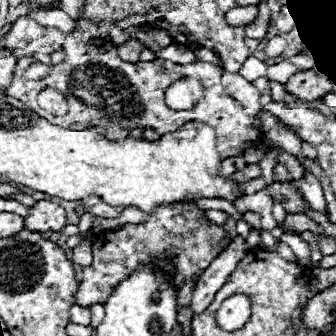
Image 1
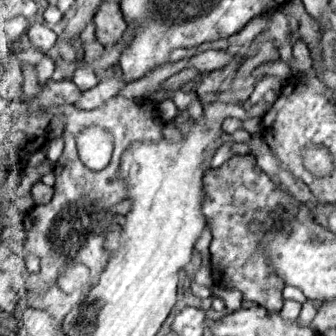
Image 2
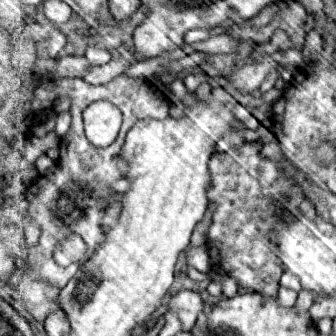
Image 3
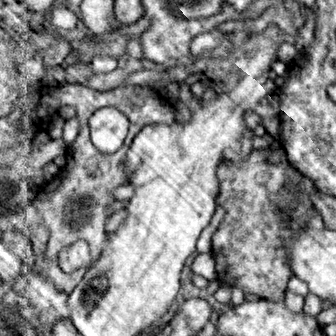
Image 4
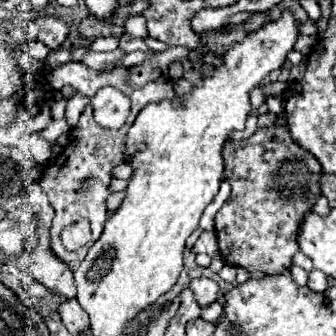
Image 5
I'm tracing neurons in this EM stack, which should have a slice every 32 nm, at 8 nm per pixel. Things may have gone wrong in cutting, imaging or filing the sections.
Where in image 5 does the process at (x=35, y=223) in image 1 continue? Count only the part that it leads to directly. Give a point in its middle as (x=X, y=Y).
(x=205, y=291)

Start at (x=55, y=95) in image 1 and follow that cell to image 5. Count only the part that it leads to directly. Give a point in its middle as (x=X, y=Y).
(x=75, y=237)

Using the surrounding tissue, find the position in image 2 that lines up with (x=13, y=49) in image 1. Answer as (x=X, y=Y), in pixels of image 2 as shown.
(x=17, y=308)

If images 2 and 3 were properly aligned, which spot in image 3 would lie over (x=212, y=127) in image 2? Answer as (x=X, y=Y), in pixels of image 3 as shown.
(x=220, y=111)

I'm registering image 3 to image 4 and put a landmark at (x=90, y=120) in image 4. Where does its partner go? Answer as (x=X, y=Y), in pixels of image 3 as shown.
(x=83, y=113)

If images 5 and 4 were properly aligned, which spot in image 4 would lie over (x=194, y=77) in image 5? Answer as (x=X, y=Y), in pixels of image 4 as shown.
(x=192, y=100)

